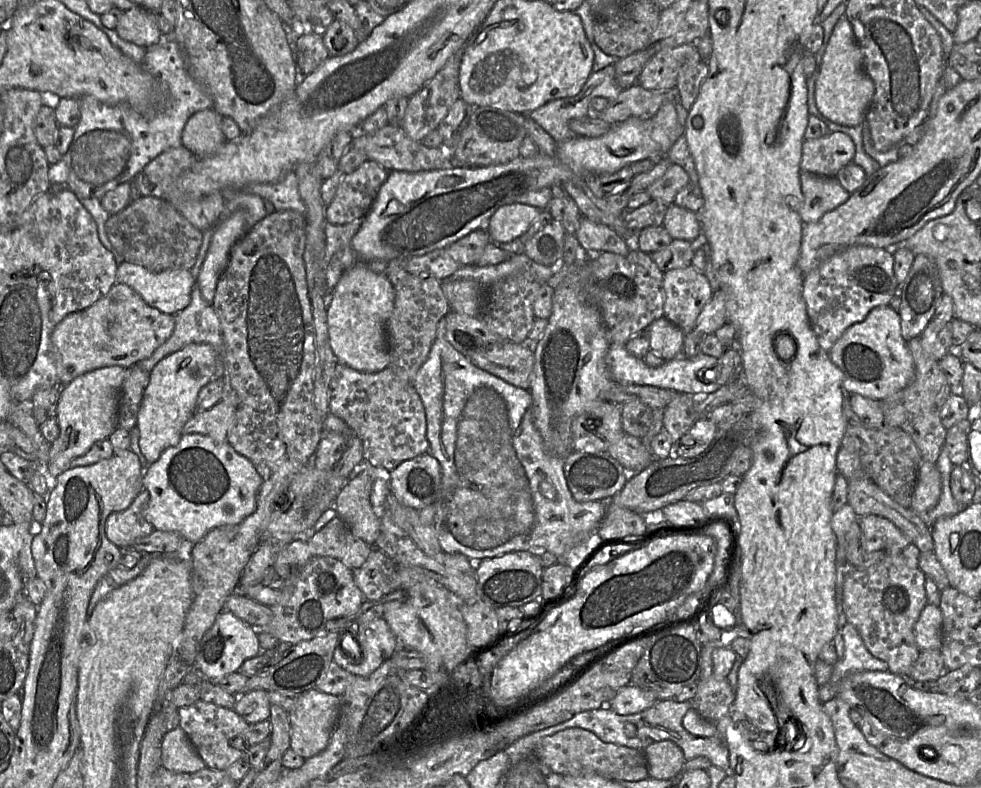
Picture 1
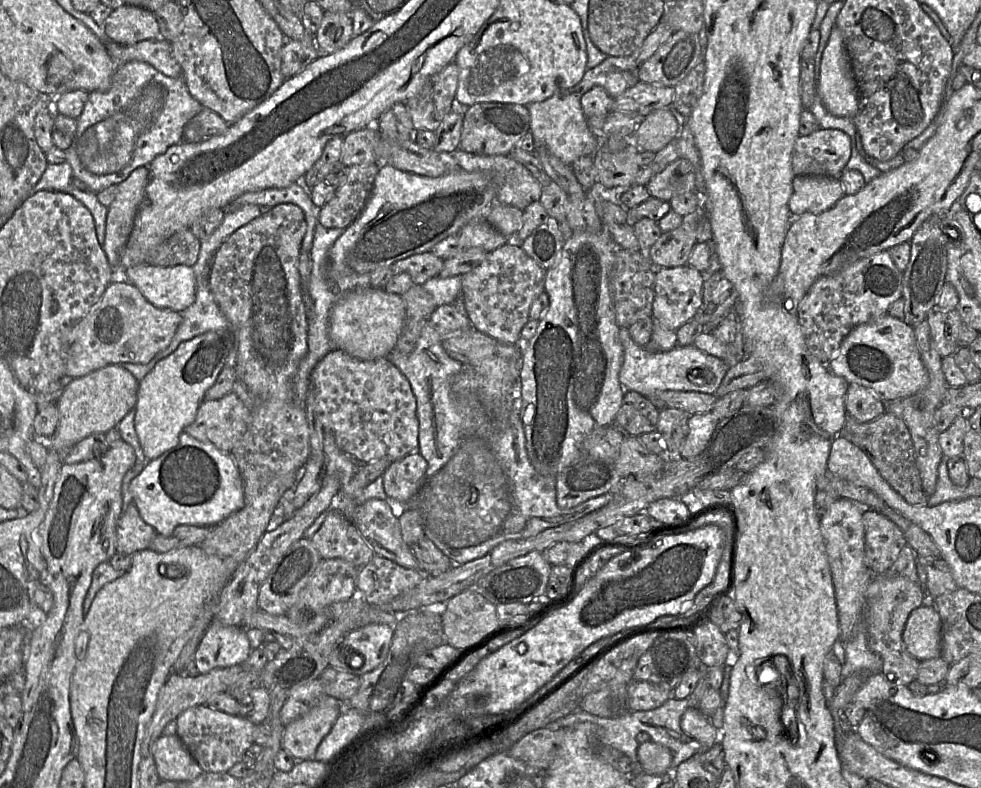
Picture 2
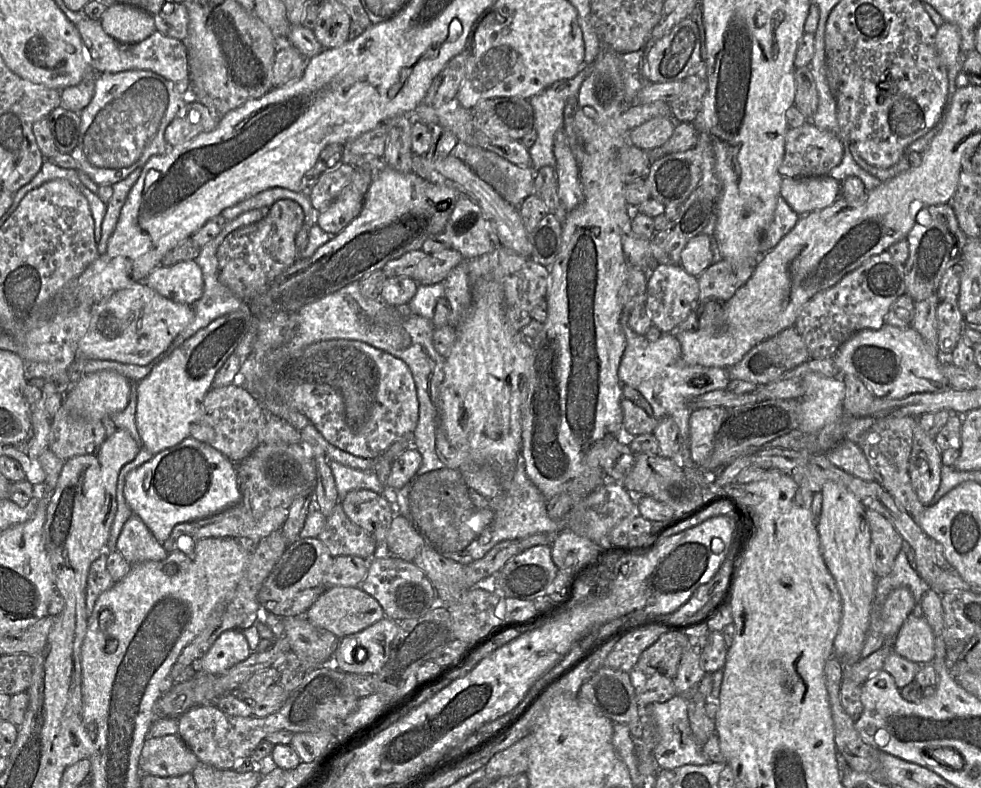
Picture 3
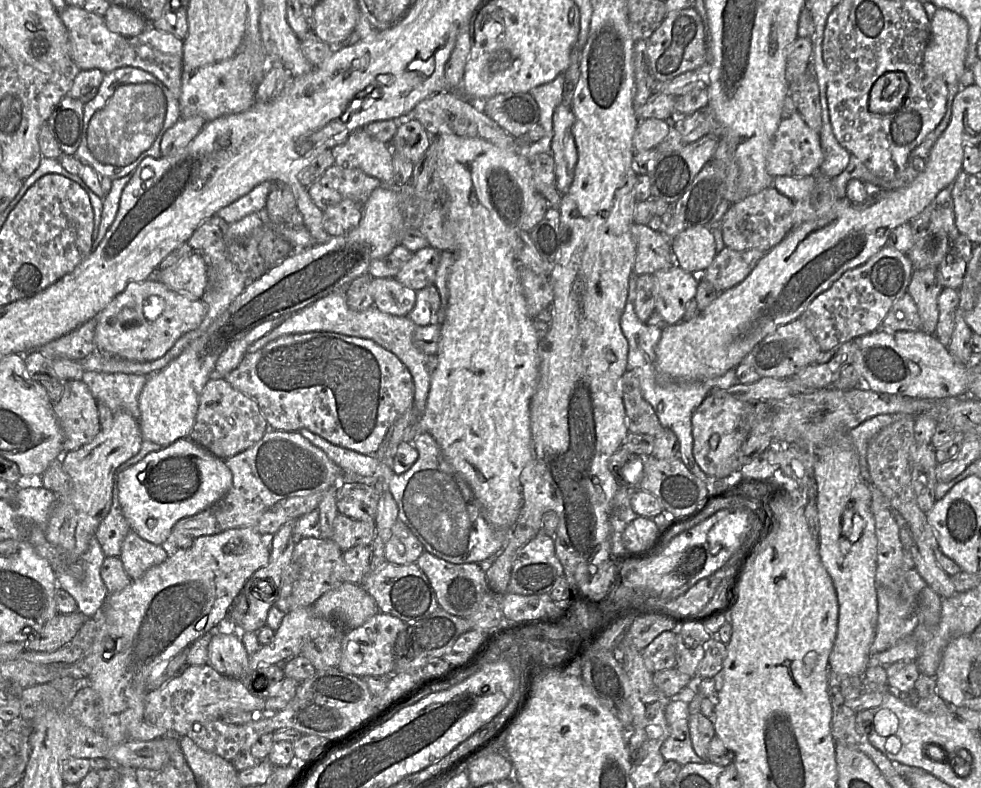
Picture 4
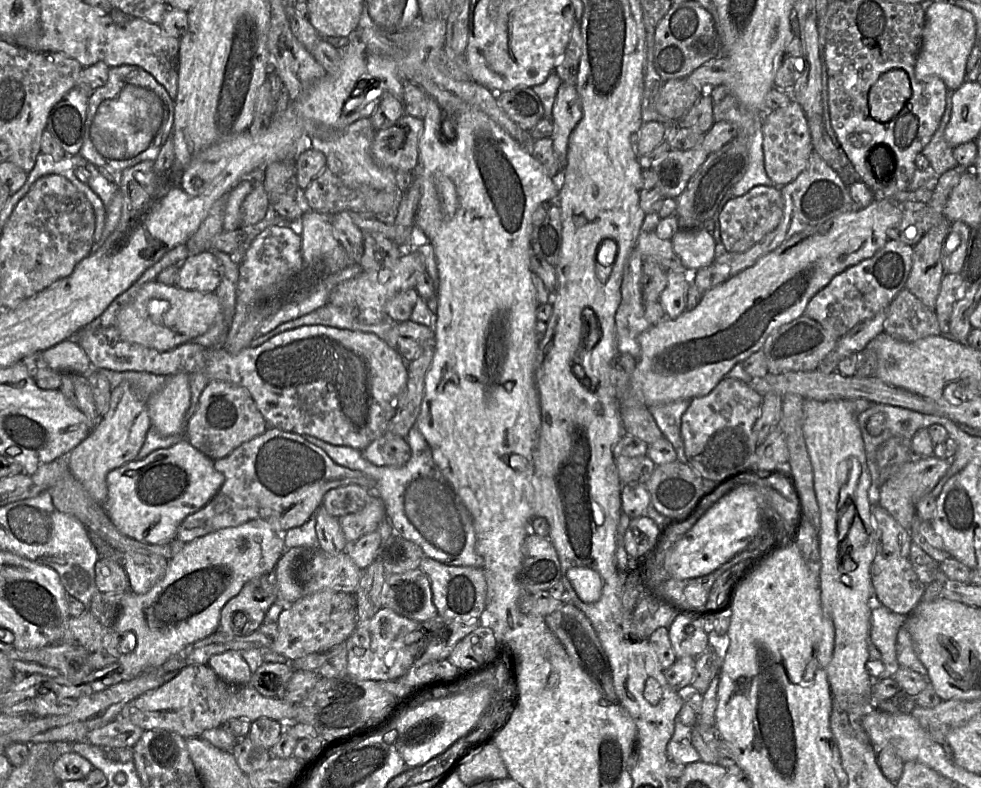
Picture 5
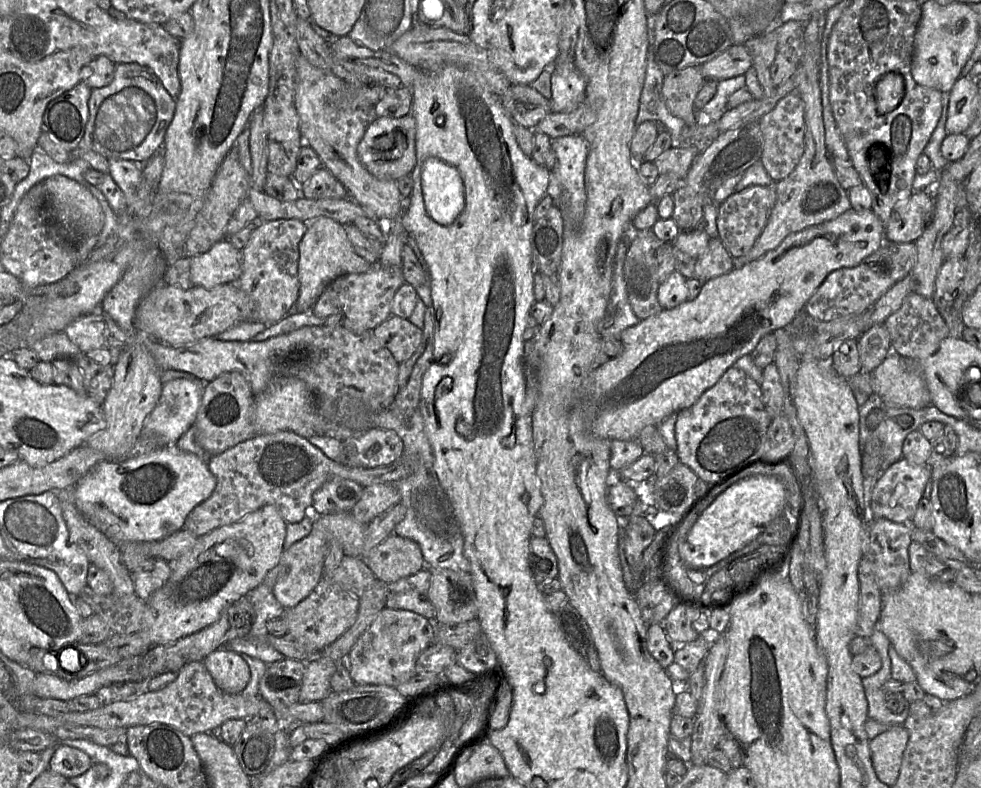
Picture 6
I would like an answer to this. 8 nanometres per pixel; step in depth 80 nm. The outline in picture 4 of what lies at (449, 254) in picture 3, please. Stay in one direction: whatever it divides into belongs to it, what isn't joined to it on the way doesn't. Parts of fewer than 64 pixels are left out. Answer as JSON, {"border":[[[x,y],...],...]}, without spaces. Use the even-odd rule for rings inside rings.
{"border":[[[433,247],[422,248],[413,253],[394,278],[415,291],[433,285],[440,259],[439,250]]]}

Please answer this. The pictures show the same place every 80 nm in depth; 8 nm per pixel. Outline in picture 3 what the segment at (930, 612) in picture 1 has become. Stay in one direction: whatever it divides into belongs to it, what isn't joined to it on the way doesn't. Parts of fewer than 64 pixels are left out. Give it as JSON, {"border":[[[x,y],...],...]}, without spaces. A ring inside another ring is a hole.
{"border":[[[917,604],[894,638],[893,651],[920,665],[931,663],[935,657],[935,636]]]}

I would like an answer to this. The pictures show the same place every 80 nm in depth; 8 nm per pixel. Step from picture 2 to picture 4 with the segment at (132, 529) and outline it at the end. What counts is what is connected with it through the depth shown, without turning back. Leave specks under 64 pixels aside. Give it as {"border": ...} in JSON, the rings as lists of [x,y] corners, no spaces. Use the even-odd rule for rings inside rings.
{"border":[[[130,530],[123,540],[120,559],[131,580],[140,578],[148,569],[161,564],[168,557],[162,545],[142,539]]]}

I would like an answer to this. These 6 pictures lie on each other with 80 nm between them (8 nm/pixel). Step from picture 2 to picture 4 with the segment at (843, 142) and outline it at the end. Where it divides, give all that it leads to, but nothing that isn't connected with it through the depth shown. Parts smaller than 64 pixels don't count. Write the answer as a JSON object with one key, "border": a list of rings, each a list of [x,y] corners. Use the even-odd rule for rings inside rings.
{"border":[[[795,112],[789,118],[782,118],[775,133],[772,147],[767,155],[766,169],[773,177],[790,176],[803,177],[817,175],[824,160],[820,134],[814,132]]]}

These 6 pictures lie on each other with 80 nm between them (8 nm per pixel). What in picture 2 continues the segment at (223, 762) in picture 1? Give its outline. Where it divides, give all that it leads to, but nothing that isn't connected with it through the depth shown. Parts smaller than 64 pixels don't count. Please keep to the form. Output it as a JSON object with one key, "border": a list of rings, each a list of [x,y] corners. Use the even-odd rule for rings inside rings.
{"border":[[[198,705],[183,711],[177,718],[177,736],[188,748],[194,759],[204,772],[227,772],[236,763],[240,762],[246,751],[255,743],[253,732],[256,724],[240,715],[230,715],[216,710],[209,705]]]}

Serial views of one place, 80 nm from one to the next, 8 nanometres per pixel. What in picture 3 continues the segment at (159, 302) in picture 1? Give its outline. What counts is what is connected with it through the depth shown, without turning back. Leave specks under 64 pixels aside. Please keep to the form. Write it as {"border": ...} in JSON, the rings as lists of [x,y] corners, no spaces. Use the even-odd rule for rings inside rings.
{"border":[[[194,260],[170,267],[159,265],[144,282],[160,295],[185,305],[195,304],[204,291],[202,270]]]}

